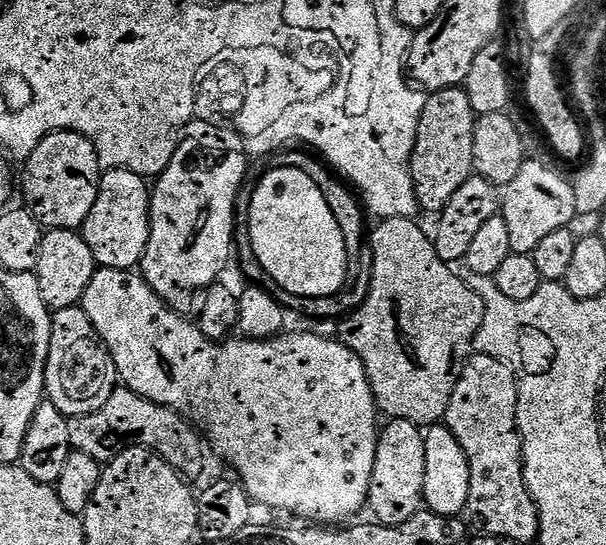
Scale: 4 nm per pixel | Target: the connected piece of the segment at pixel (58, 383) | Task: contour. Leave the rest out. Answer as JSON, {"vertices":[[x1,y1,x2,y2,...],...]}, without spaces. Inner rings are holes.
{"vertices":[[79,305,65,307,64,309,54,310,51,314,51,342,49,343,49,355,47,356,47,366,45,367,45,390,46,400,57,407,67,418,89,415,113,395,113,391,120,384,119,372,113,363,111,353,107,346,99,337,99,333,93,327,89,315]]}

